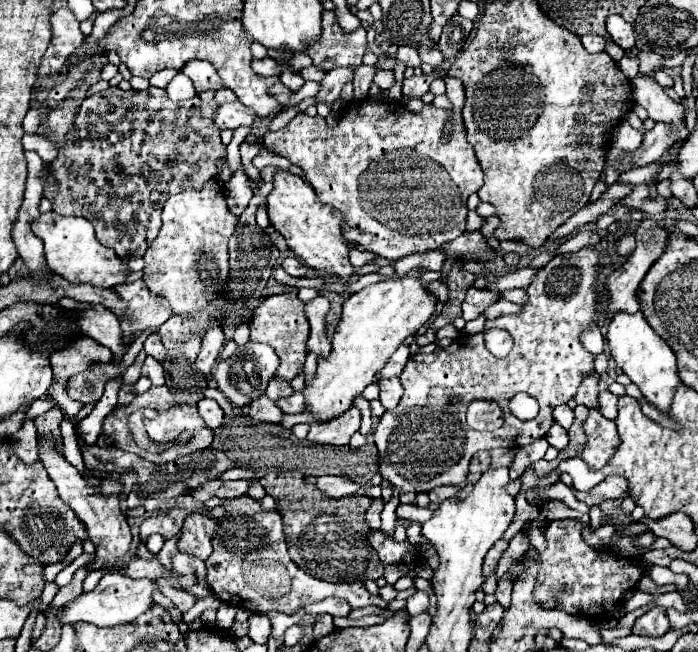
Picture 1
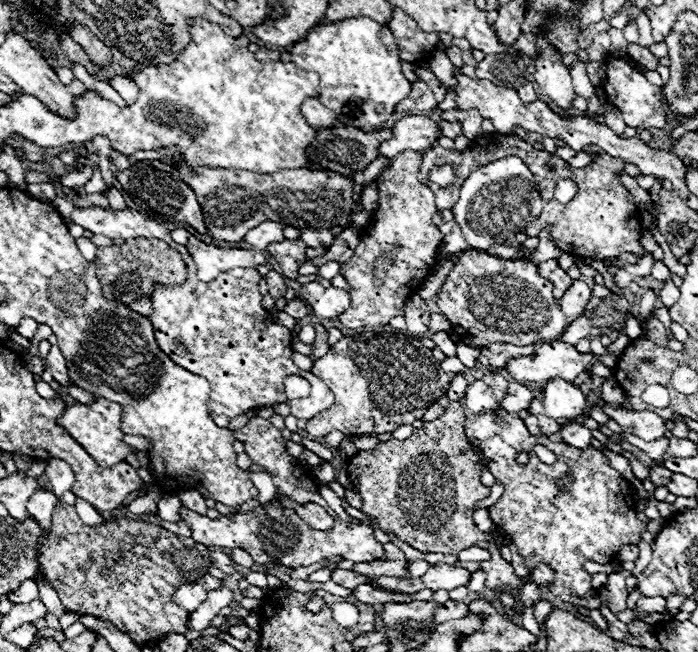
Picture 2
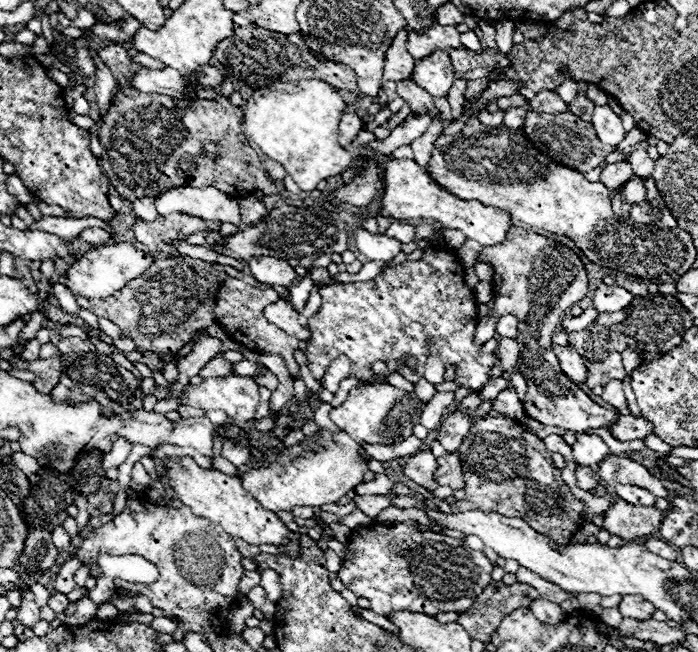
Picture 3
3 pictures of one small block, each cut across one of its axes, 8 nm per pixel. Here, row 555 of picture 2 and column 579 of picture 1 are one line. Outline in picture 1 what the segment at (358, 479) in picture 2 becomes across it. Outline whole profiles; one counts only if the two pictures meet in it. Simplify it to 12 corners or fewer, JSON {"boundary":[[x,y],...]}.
{"boundary":[[588,410],[580,450],[588,468],[602,470],[618,448],[616,424]]}

